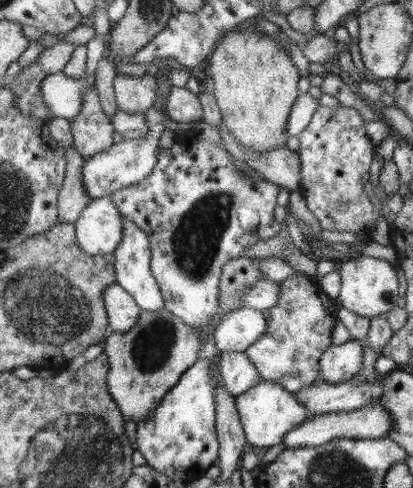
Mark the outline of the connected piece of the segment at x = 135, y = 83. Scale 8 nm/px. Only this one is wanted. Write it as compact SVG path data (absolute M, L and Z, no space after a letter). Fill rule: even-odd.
M148 73L145 76L115 74L114 93L118 107L130 113L146 113L154 106L158 90L157 76Z

